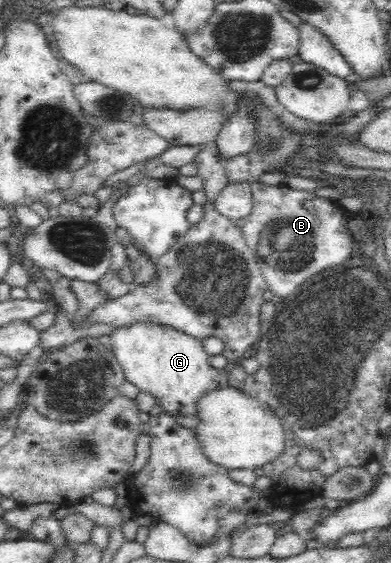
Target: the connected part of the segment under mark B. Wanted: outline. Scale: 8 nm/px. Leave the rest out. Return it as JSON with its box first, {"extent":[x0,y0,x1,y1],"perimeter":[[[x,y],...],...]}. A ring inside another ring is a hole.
{"extent":[233,181,355,303],"perimeter":[[[250,181],[249,187],[253,196],[252,211],[245,218],[233,222],[240,229],[245,245],[248,245],[261,261],[260,268],[268,289],[274,293],[270,303],[281,303],[282,298],[275,296],[277,293],[289,295],[319,269],[325,269],[325,265],[331,267],[337,263],[345,263],[347,259],[351,259],[349,255],[355,255],[355,241],[347,230],[347,211],[336,201],[321,198],[315,192],[290,188],[283,183],[269,185],[260,181]]]}

